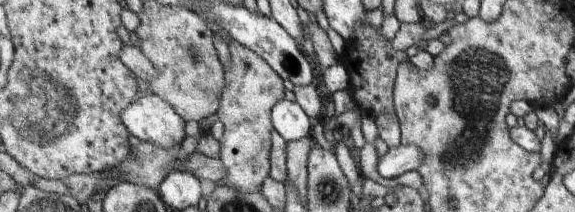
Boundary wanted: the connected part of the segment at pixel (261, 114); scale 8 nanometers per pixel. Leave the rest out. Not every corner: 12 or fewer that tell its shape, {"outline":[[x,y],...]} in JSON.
{"outline":[[234,39],[217,184],[260,192],[282,78]]}

